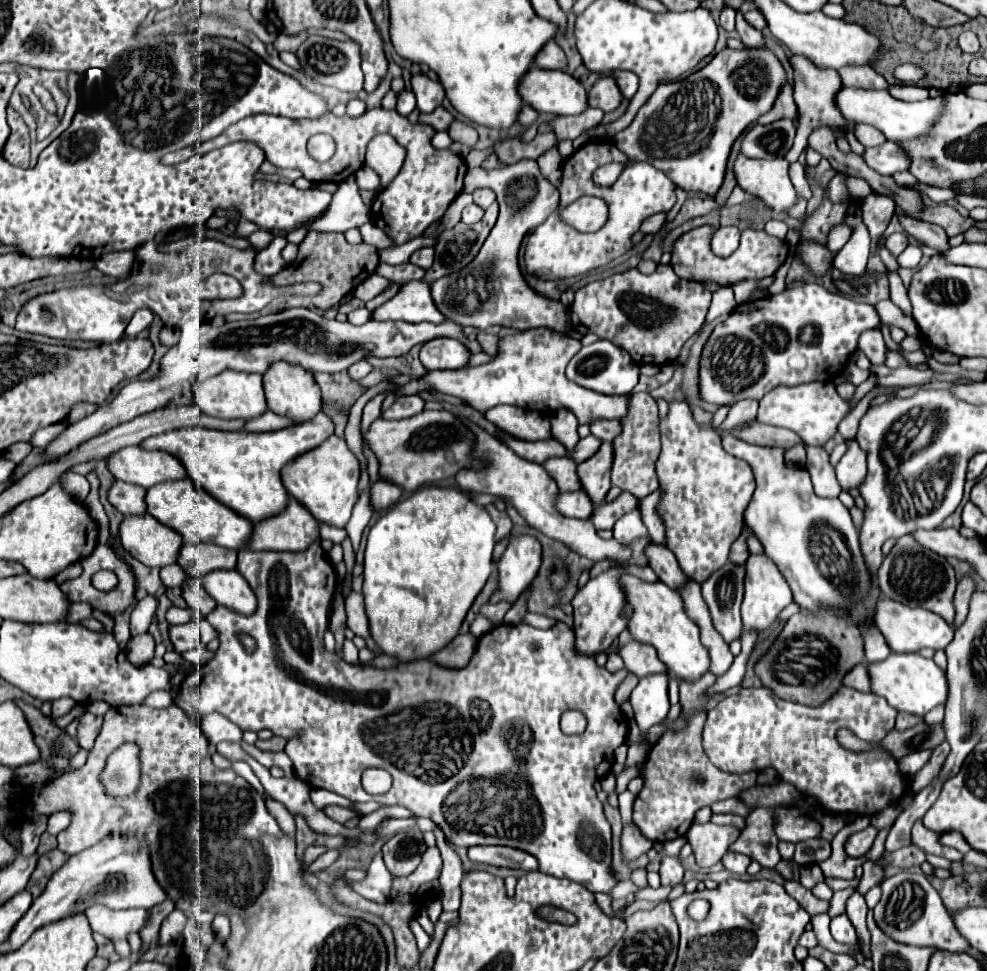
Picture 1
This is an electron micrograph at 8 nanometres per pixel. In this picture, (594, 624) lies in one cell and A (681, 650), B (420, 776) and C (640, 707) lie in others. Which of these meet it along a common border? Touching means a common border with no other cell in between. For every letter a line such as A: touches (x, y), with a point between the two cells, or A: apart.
A: touches (622, 589)
B: touches (575, 648)
C: apart

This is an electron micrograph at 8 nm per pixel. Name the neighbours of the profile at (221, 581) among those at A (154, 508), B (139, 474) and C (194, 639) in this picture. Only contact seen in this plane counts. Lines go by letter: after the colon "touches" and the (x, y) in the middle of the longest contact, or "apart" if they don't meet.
A: apart
B: apart
C: apart

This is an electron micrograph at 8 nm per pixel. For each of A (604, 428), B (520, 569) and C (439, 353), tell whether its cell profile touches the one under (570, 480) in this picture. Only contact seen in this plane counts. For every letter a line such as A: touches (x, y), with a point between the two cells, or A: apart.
A: apart
B: apart
C: apart

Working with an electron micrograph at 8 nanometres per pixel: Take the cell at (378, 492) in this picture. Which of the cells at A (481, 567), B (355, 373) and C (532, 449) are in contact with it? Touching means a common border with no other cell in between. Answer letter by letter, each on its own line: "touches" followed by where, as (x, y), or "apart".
A: touches (390, 507)
B: apart
C: apart

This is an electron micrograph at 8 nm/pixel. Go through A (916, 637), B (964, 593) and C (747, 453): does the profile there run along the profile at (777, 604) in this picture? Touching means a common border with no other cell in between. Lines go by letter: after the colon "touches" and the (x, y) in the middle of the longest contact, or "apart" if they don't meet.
A: apart
B: apart
C: touches (781, 574)

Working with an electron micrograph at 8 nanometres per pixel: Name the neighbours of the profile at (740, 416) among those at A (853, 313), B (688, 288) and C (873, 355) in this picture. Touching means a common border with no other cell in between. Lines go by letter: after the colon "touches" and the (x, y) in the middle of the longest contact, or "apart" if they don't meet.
A: touches (744, 399)
B: apart
C: apart

